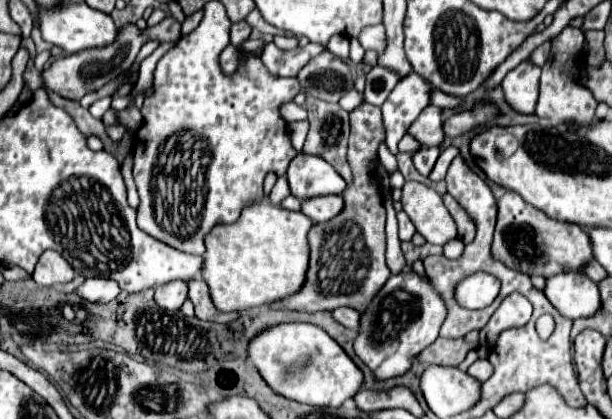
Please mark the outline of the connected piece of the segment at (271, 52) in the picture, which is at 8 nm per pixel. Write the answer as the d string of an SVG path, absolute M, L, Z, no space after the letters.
M268 43L260 59L268 73L274 73L274 77L296 77L296 73L322 51L324 47L318 43L308 43L306 47L296 47L292 51L284 51L274 43Z

